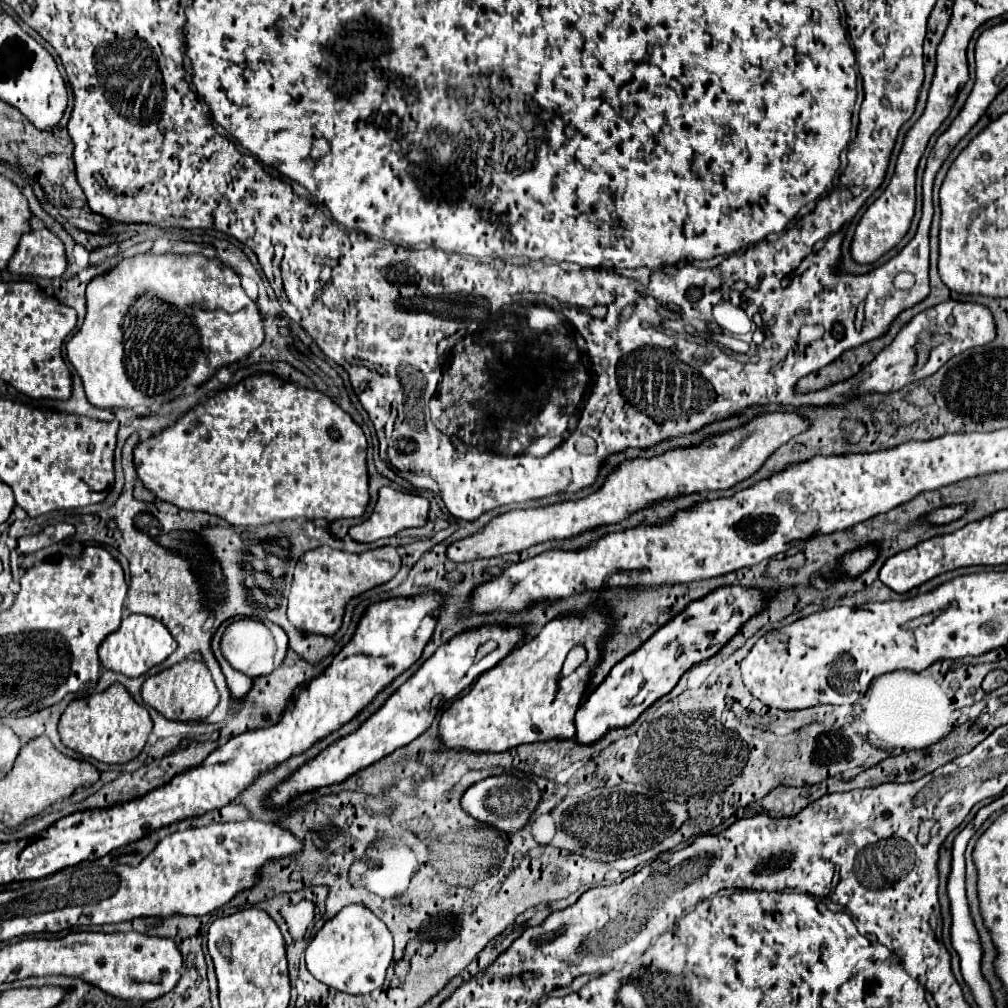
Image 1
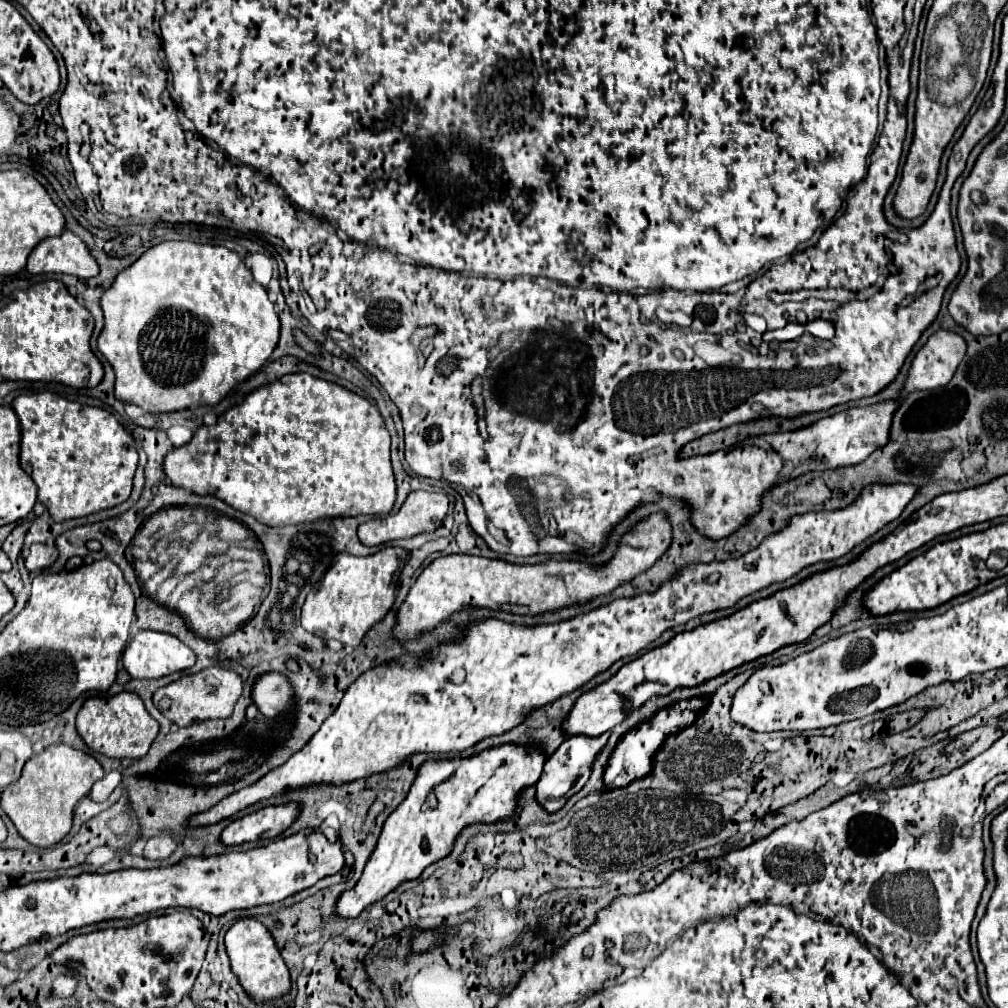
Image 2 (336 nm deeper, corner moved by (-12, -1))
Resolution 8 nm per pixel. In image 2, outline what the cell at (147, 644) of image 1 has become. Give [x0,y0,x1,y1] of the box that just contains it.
[122,629,196,679]

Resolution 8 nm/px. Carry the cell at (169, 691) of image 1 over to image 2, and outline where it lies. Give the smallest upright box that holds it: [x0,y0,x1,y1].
[154,667,242,727]

